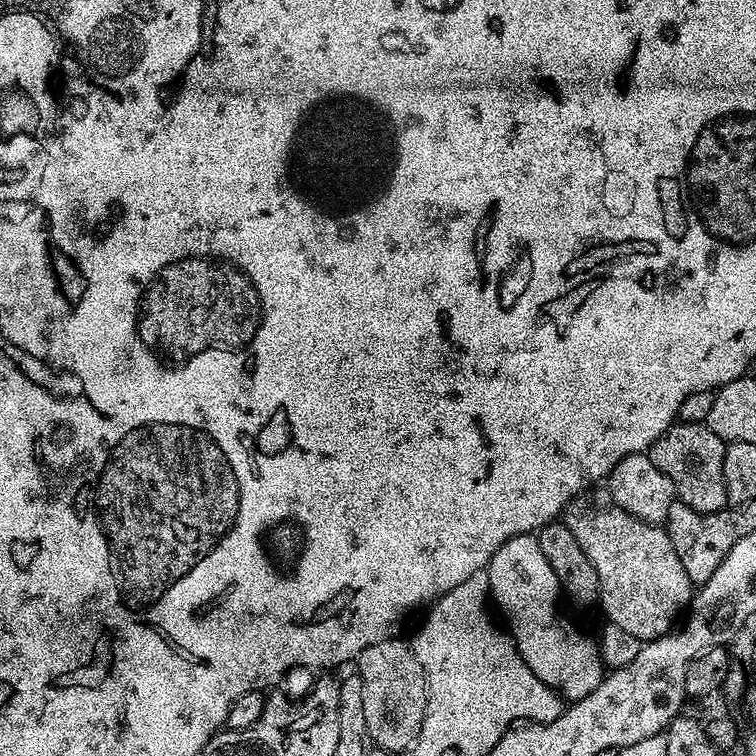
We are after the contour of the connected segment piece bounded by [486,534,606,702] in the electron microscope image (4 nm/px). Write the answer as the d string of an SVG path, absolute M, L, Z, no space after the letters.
M535 535L511 536L496 551L486 571L491 599L508 615L508 620L512 623L511 639L520 657L526 662L526 666L530 666L532 673L542 683L549 688L555 688L565 701L575 702L586 698L604 681L606 675L604 660L600 656L600 645L593 637L591 640L586 633L579 632L574 625L564 621L564 616L560 613L562 589L558 582L558 574L554 574L554 566L550 566L546 554L542 554L542 546L538 546Z

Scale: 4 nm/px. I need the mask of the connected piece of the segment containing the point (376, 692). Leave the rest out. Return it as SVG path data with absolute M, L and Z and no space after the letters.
M396 639L374 642L366 650L362 650L358 657L358 675L362 678L362 711L366 714L366 730L373 745L390 754L403 754L406 749L415 746L418 734L422 730L428 705L428 683L411 647Z

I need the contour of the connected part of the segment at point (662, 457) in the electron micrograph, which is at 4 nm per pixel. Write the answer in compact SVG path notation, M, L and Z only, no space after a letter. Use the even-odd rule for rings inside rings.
M677 422L652 443L646 455L666 478L670 478L670 482L674 482L677 500L699 512L717 512L729 507L724 481L725 447L725 441L720 440L707 423Z

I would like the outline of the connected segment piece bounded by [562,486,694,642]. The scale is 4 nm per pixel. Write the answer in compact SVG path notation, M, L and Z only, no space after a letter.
M593 486L573 498L563 510L562 523L578 538L578 546L586 550L586 558L598 570L598 604L608 615L607 623L622 626L626 634L634 634L642 642L657 640L673 631L676 615L689 607L694 585L663 527L626 514L600 486Z

